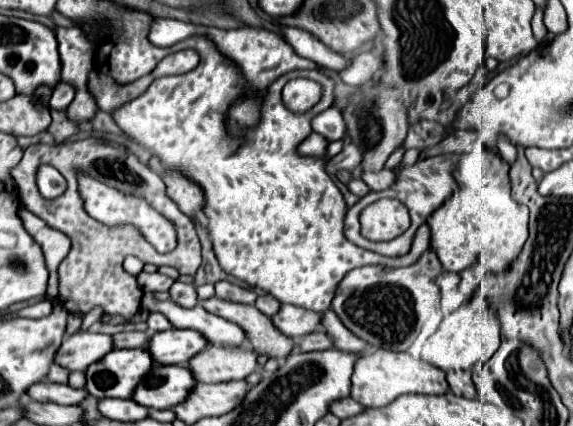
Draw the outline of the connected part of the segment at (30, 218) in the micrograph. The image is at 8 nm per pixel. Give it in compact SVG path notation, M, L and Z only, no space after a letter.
M27 212L27 232L33 236L33 240L37 244L41 244L43 248L43 254L45 254L45 262L47 262L47 268L49 268L49 288L47 288L47 296L51 300L57 300L59 298L59 280L57 280L57 266L61 264L61 260L67 256L69 248L71 248L71 240L51 228L49 224L45 224L39 216L35 214L29 214Z

